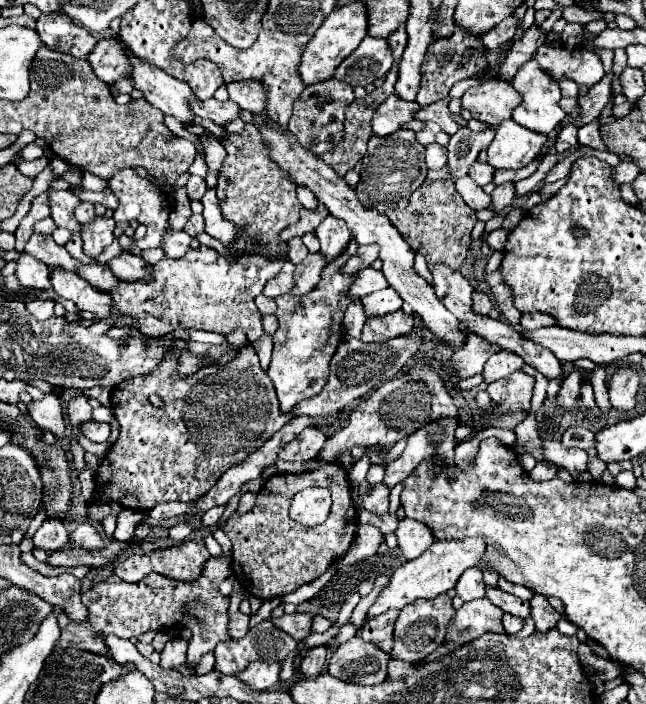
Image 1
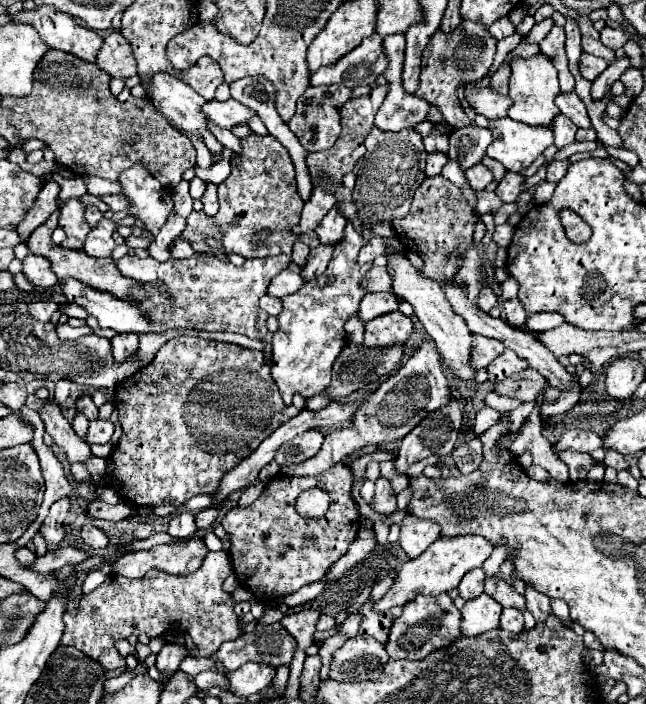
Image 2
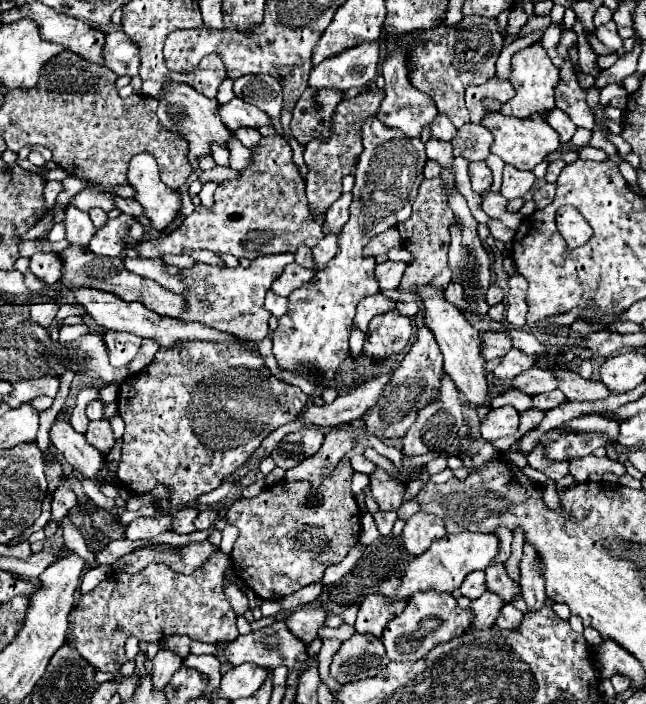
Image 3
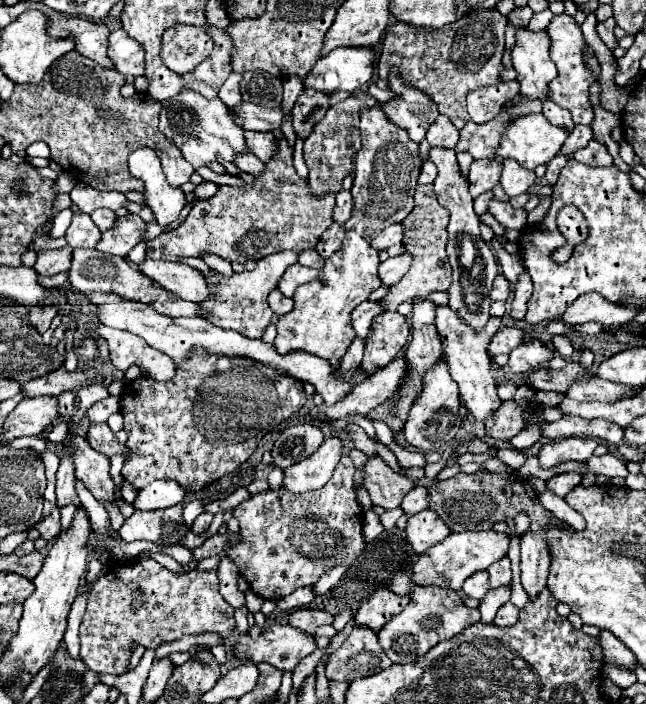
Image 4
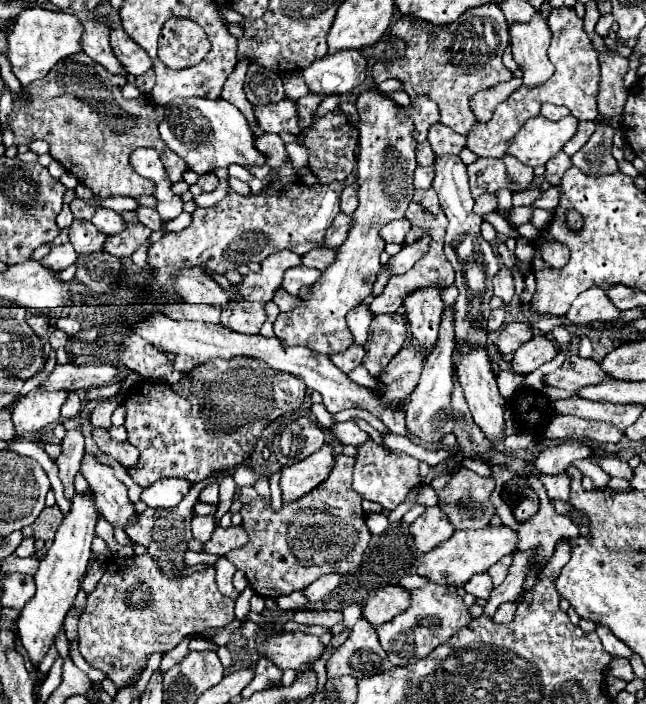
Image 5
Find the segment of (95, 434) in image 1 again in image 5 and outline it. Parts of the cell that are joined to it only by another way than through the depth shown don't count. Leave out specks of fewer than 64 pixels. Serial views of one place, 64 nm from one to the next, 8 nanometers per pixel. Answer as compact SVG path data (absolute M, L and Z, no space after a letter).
M92 432L92 438L102 452L116 458L126 470L138 468L138 456L140 454L136 448L132 448L130 442L116 442L108 436L108 432Z

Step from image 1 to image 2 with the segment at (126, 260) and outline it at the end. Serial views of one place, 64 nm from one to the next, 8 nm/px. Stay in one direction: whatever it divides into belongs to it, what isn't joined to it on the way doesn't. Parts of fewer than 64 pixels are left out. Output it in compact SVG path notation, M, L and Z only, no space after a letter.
M126 254L124 258L120 258L116 264L120 264L120 272L128 278L140 280L140 282L152 282L152 284L160 284L162 280L158 278L158 266L160 262L154 258L138 258L134 254Z

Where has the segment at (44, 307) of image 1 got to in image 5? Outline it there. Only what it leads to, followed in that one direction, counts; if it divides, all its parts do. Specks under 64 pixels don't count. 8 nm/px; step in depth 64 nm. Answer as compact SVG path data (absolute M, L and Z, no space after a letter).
M40 314L40 316L32 316L32 318L28 320L28 324L30 324L30 328L36 332L38 338L44 338L44 336L48 334L48 328L50 328L50 320L48 320L48 316L44 316L44 314Z

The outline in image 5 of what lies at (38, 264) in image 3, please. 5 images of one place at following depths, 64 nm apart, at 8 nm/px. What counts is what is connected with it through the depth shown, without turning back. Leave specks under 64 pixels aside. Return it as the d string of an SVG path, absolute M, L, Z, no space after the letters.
M68 242L68 244L62 244L62 246L52 248L50 254L44 256L40 262L44 262L44 266L56 268L56 270L60 272L60 270L66 270L70 264L74 264L76 258L78 258L78 254L76 254L76 250L72 248L72 244Z

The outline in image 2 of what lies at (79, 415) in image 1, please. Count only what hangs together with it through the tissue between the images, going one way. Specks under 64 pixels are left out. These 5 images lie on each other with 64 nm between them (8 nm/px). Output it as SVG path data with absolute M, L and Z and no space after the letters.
M80 396L76 400L76 410L80 410L88 420L96 420L98 418L98 408L92 402L92 398L88 398L88 396Z

